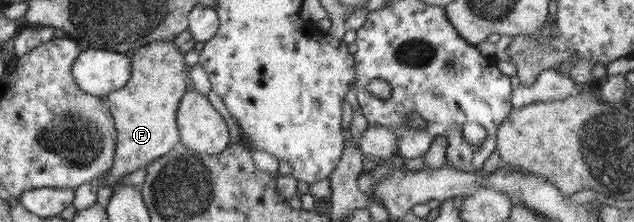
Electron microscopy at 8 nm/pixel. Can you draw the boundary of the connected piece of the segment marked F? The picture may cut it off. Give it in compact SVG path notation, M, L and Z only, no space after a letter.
M152 42L146 44L142 48L138 48L131 55L133 61L132 76L126 82L124 88L119 88L107 95L109 109L114 119L114 127L116 127L114 166L102 186L112 186L117 180L123 176L127 176L131 172L136 172L140 168L147 168L156 158L168 154L176 144L181 142L178 125L176 122L176 114L180 99L186 94L186 86L189 79L186 77L186 62L184 54L180 52L174 42Z

